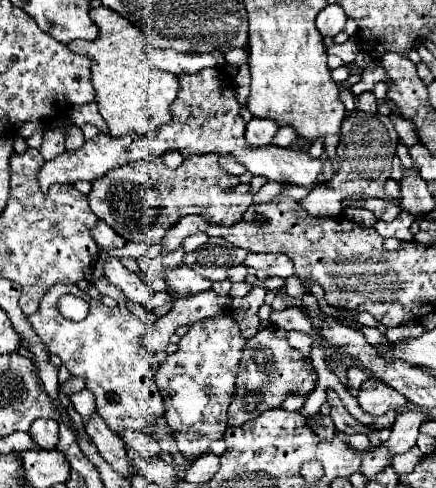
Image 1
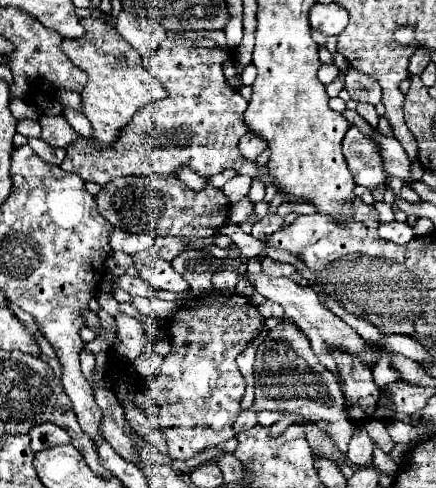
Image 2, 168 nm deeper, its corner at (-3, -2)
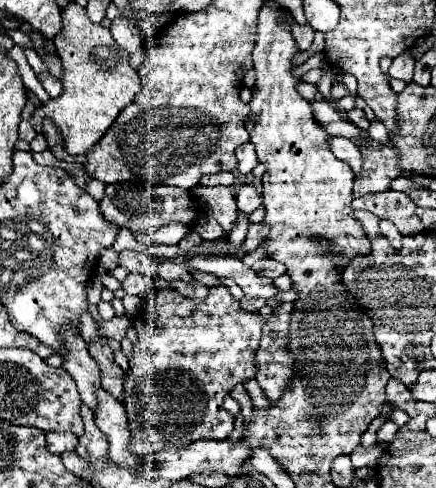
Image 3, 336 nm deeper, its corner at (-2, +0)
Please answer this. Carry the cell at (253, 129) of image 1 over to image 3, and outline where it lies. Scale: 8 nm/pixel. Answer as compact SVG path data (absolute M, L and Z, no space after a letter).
M245 142L245 144L241 144L237 150L235 150L235 154L237 154L237 160L239 160L239 164L237 164L237 170L241 172L241 174L249 174L255 166L257 166L257 154L255 154L255 146L251 144L251 142Z

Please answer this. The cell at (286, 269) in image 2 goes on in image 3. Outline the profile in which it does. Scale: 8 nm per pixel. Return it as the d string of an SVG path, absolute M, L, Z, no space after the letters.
M269 256L257 260L257 262L253 264L253 270L255 270L257 274L261 274L261 276L269 276L269 278L277 278L277 276L285 274L285 266L283 266L281 262L269 258Z

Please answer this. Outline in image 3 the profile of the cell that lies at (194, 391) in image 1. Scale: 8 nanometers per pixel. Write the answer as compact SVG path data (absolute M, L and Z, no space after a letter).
M155 286L149 290L147 296L147 310L143 316L139 316L135 320L135 328L139 332L139 342L133 346L135 356L133 356L133 364L127 372L127 382L125 382L125 408L127 408L127 418L129 418L129 428L133 432L133 442L131 442L131 450L135 454L153 454L153 452L161 452L161 450L169 450L169 448L183 448L189 446L195 440L227 440L235 428L235 418L223 408L223 398L237 386L243 384L249 378L255 378L257 372L257 350L259 350L259 340L261 340L261 332L263 332L263 324L265 318L259 312L247 312L239 306L239 300L235 300L229 292L227 286L213 286L207 294L207 298L203 300L191 300L191 298L183 298L181 302L177 302L177 294L171 292L159 292L163 288Z

